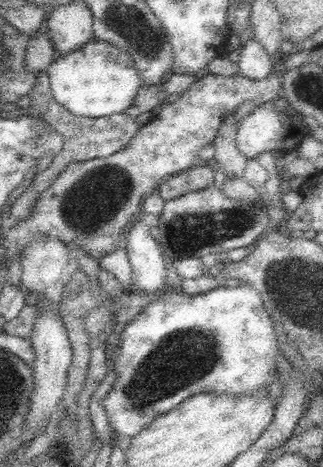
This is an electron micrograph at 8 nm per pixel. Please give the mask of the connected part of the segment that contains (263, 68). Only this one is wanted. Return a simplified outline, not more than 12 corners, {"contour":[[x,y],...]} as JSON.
{"contour":[[253,39],[238,50],[239,74],[262,80],[278,62]]}

